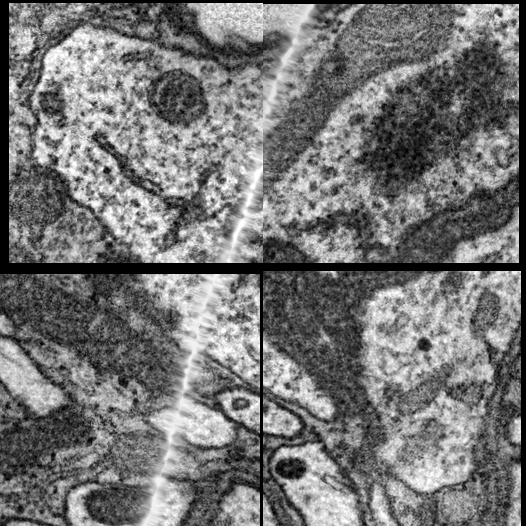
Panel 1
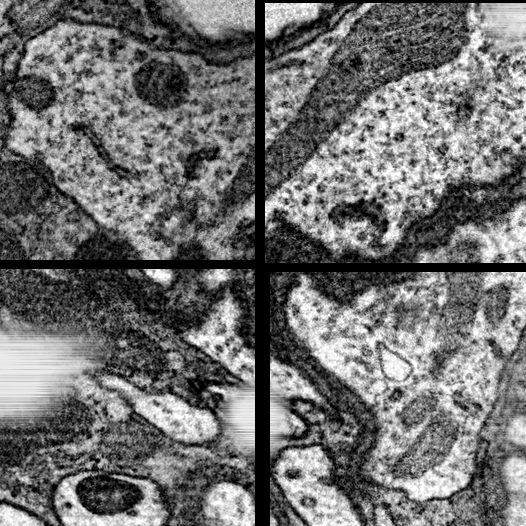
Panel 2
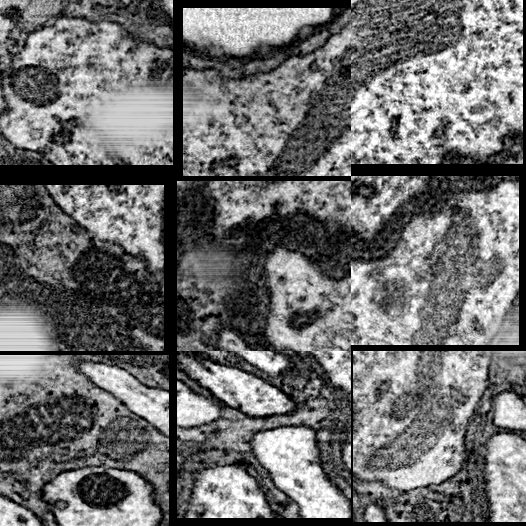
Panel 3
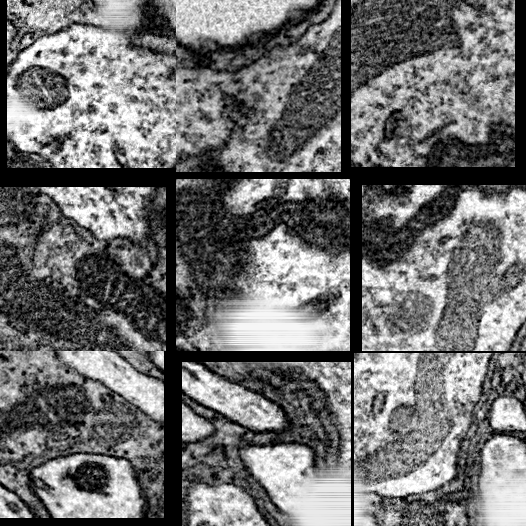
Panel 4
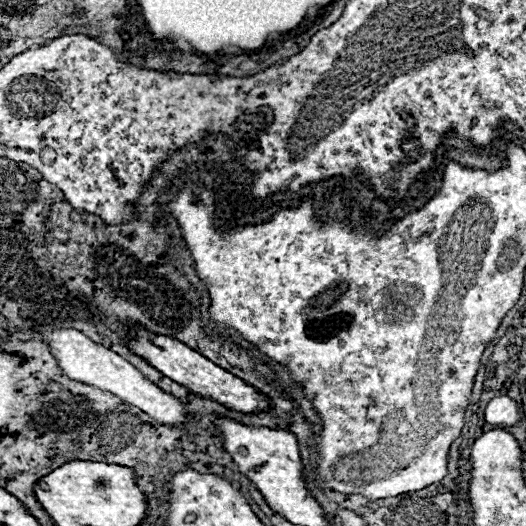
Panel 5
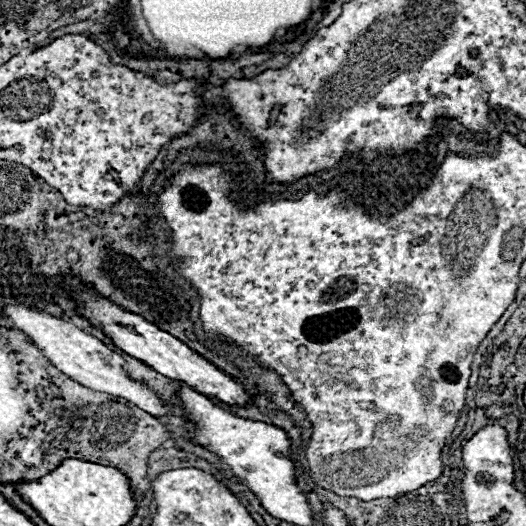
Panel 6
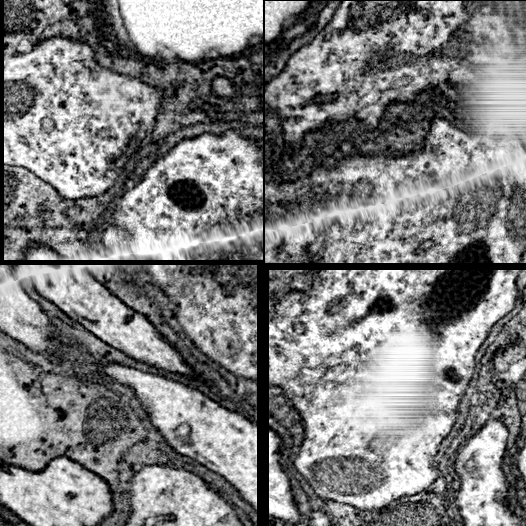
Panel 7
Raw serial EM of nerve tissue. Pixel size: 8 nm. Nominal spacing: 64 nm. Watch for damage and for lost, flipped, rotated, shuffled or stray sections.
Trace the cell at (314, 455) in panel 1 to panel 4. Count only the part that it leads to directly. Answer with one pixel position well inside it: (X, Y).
(286, 471)

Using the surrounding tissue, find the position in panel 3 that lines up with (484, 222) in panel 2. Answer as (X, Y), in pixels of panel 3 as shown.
(474, 213)

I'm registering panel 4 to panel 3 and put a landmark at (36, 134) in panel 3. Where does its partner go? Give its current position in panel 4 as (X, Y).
(45, 137)

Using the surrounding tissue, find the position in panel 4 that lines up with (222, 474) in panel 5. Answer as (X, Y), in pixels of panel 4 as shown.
(228, 484)

